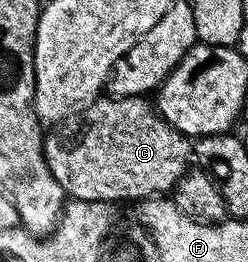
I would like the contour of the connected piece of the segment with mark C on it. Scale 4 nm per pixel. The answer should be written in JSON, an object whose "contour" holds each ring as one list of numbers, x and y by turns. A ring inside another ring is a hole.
{"contour":[[146,96,102,99,95,99,85,109,86,121,79,126,75,136,58,136,55,140,45,141,46,161,52,170,52,178,60,182,67,197,76,200,137,201,139,198,173,193,177,189,178,180,192,164,192,144,188,137,172,127,151,101,149,104]]}

